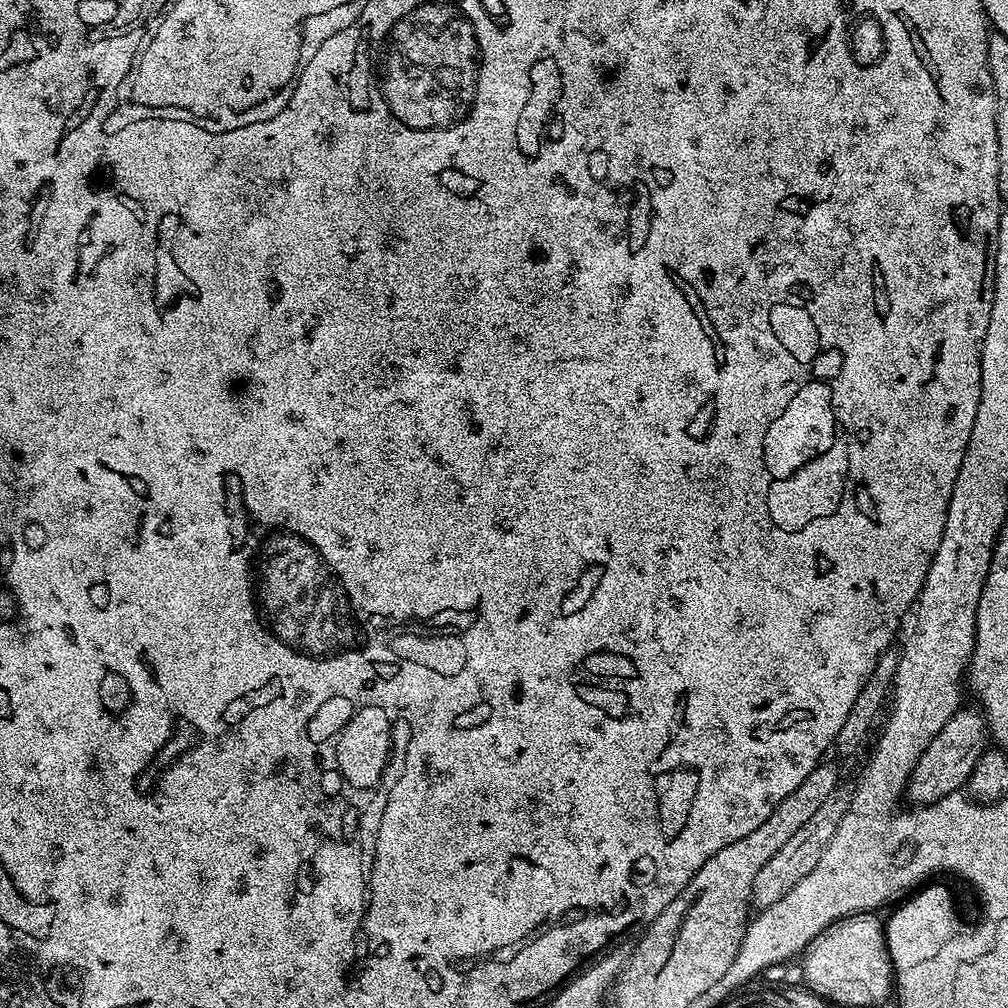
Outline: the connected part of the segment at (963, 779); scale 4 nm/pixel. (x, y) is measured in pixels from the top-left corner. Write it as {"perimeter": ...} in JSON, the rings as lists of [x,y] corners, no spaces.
{"perimeter":[[[964,706],[953,712],[946,726],[936,730],[930,746],[926,746],[926,750],[912,767],[906,785],[906,796],[907,799],[912,799],[913,805],[933,804],[946,798],[951,792],[961,791],[967,785],[979,756],[984,753],[990,740],[983,715],[973,708]]]}

